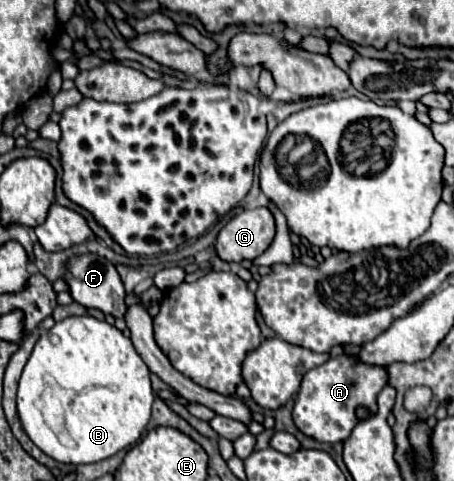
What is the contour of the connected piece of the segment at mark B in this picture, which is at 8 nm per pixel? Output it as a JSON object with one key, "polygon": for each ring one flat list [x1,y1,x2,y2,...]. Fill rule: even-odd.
{"polygon":[[91,315,71,319,75,321,55,323,47,335,39,337,19,381,17,409,23,431,45,455,59,463,81,465,109,459,139,441,151,417,153,391,149,381,151,373,145,369,145,363,133,349,129,337,125,337,115,325,99,321],[53,335,57,337,57,343,51,341]]}

